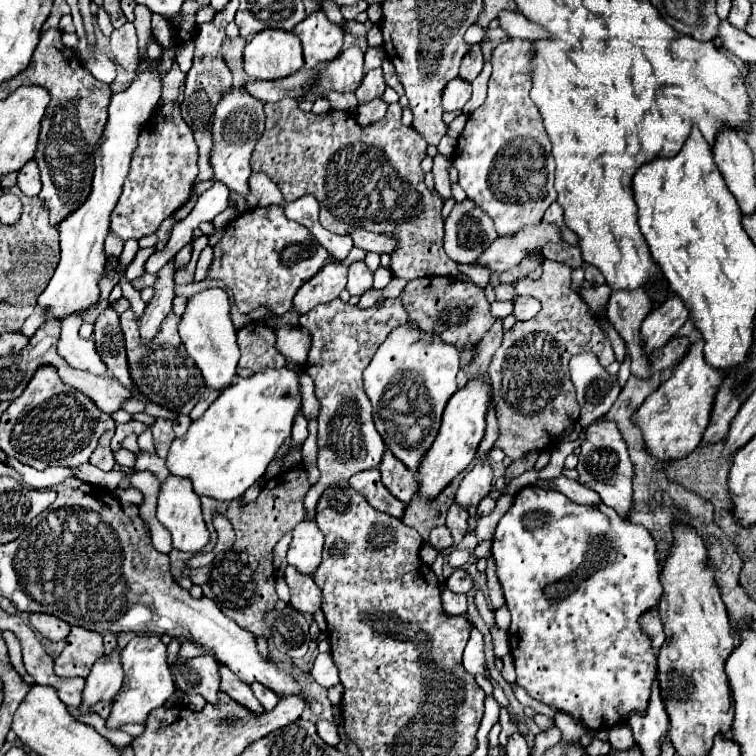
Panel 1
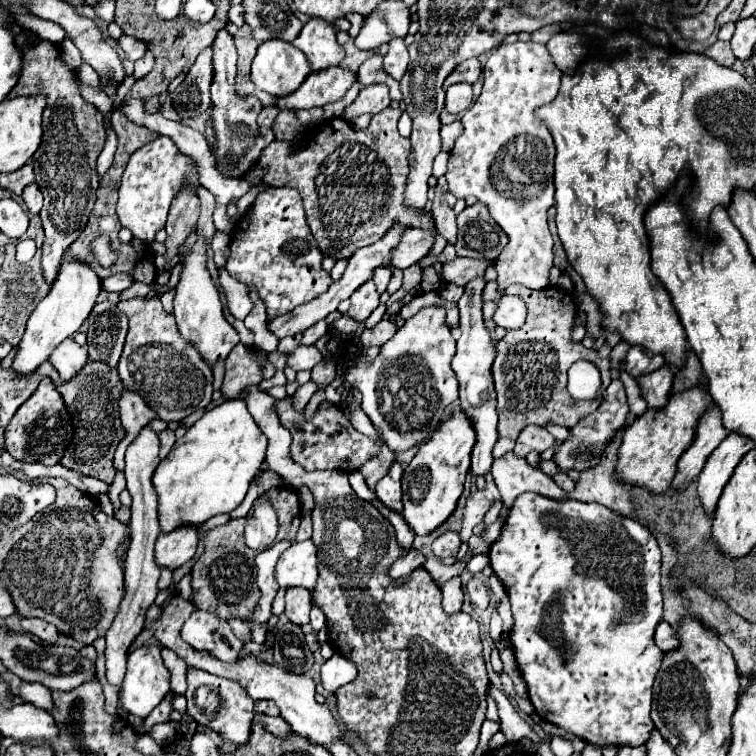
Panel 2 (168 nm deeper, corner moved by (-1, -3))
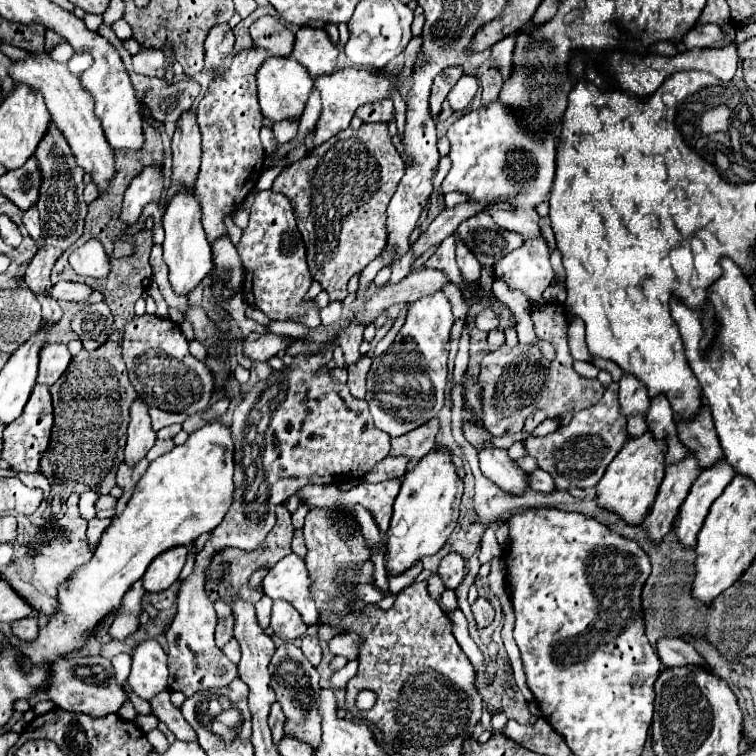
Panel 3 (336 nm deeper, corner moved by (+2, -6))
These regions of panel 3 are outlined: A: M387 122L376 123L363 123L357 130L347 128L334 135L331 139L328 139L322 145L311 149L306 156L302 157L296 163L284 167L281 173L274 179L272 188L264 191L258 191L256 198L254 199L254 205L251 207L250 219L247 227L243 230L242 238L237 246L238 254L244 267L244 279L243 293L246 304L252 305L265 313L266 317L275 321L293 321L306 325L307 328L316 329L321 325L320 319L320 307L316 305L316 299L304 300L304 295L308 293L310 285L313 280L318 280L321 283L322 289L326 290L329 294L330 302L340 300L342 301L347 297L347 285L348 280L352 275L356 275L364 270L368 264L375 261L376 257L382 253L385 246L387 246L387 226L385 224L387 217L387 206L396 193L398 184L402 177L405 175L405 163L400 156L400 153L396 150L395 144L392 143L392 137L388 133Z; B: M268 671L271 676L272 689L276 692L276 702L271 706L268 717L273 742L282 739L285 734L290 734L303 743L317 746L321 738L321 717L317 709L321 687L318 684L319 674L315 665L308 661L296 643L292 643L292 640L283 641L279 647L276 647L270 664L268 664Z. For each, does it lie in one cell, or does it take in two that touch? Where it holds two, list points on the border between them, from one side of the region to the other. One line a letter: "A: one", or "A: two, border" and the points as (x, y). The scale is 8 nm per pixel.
A: two, border (270, 188), (281, 192), (291, 202), (297, 229), (306, 249), (307, 267), (313, 279)
B: two, border (276, 702), (281, 707), (285, 717), (283, 727), (285, 733)

